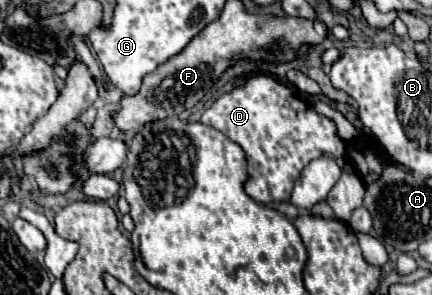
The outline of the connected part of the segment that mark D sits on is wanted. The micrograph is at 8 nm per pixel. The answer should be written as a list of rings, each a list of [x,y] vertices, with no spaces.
[[[268,75],[250,77],[242,89],[234,89],[222,95],[212,107],[202,113],[200,121],[218,129],[232,143],[242,147],[248,161],[248,179],[244,183],[244,189],[254,201],[262,205],[288,201],[300,171],[312,159],[318,159],[322,155],[344,157],[352,161],[356,173],[366,183],[376,181],[386,165],[384,157],[380,153],[376,155],[374,145],[364,139],[356,143],[344,143],[336,135],[336,127],[330,119],[318,115],[300,97],[296,97],[288,85]]]

